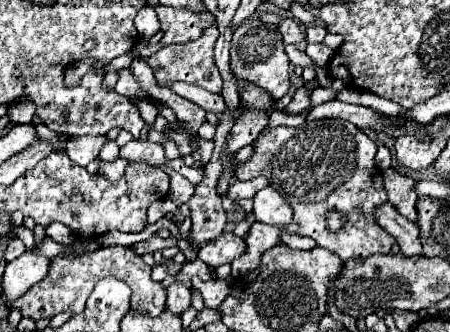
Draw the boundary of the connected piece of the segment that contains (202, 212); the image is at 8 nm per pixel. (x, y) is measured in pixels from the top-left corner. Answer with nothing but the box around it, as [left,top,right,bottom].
[188,111,234,249]

